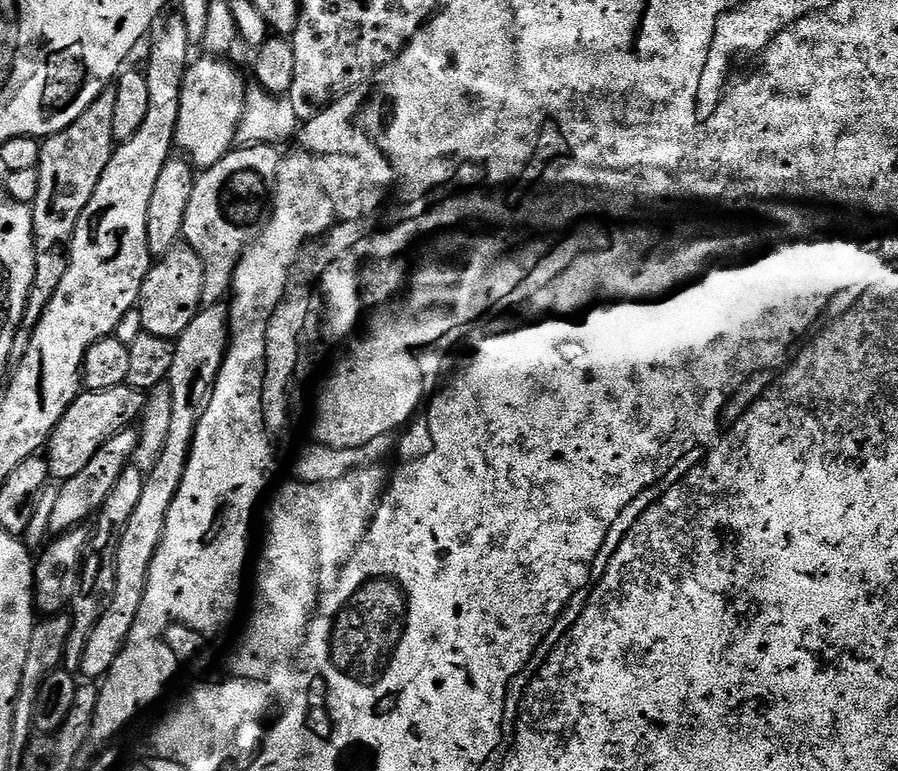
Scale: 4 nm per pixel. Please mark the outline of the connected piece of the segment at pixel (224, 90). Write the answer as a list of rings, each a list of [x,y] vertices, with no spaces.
[[[224,58],[193,59],[180,83],[174,144],[197,169],[203,170],[221,160],[234,144],[234,131],[240,112],[240,76]]]

